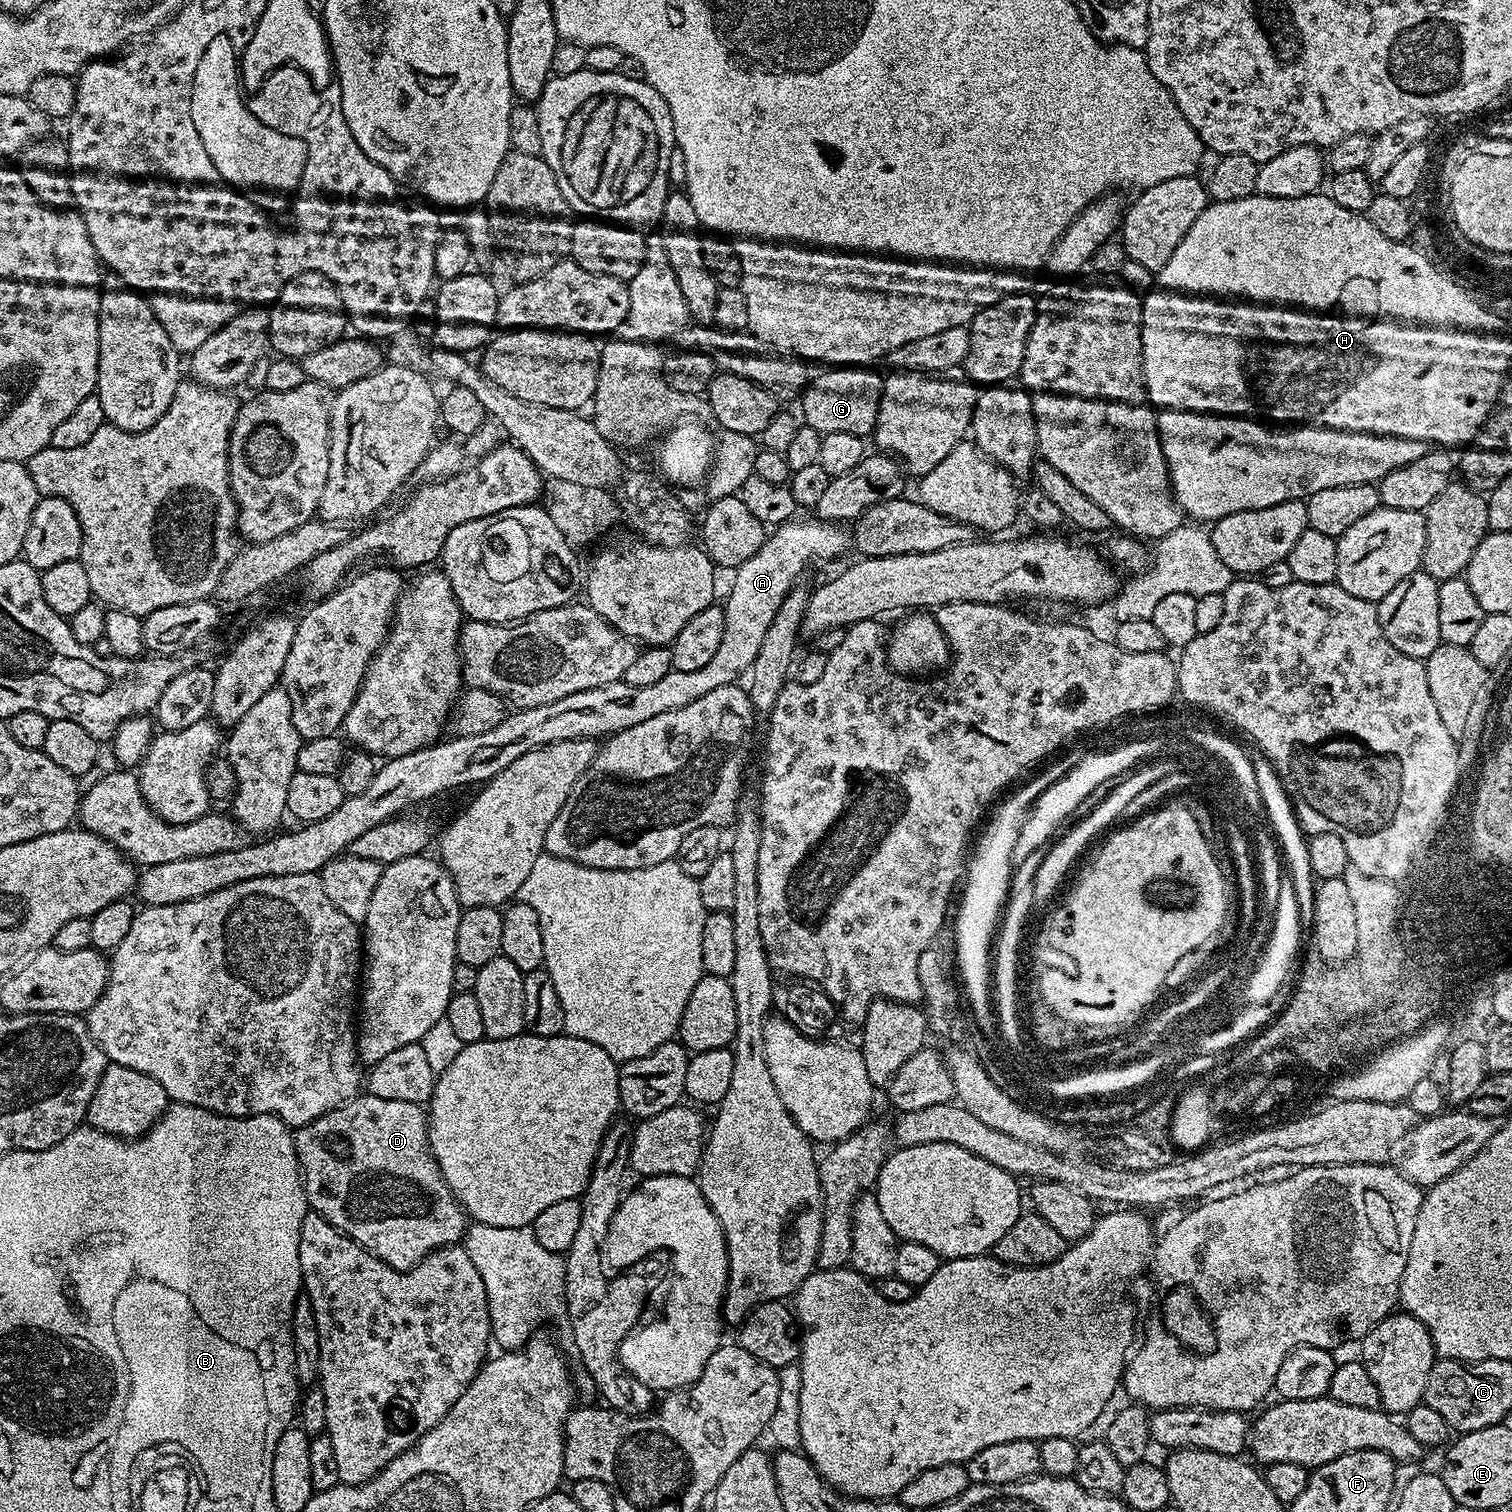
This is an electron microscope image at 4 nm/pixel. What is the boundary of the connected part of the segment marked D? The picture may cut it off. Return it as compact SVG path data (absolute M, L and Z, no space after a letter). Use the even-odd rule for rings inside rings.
M357 1094L338 1108L331 1108L326 1114L322 1114L295 1129L296 1157L300 1163L300 1170L304 1178L304 1193L308 1199L309 1209L325 1216L339 1232L345 1232L353 1242L361 1244L366 1251L372 1253L379 1260L384 1260L391 1268L407 1270L423 1260L433 1248L446 1248L456 1246L465 1239L466 1213L460 1203L452 1197L452 1191L448 1189L447 1182L440 1175L440 1167L432 1156L432 1149L428 1147L428 1123L423 1107L414 1102L394 1102L386 1098Z

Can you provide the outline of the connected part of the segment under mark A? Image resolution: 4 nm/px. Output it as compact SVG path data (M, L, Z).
M796 518L779 525L773 531L776 533L773 536L771 533L765 539L758 554L737 568L737 577L730 582L729 588L732 589L728 592L728 601L722 604L722 642L718 642L714 658L710 658L702 670L670 671L666 678L653 682L651 686L630 686L617 682L598 686L594 690L582 690L578 694L558 698L558 702L550 702L546 706L509 711L504 720L494 726L494 730L469 736L456 734L453 740L445 739L422 750L391 757L377 767L374 782L370 782L362 794L345 796L342 806L338 806L338 810L334 810L334 814L327 818L313 824L300 824L293 832L286 832L282 836L272 834L259 839L262 841L258 844L248 842L222 854L177 858L174 862L147 865L139 873L134 892L144 899L145 905L170 906L197 900L206 894L214 894L214 890L222 890L226 886L254 878L319 873L330 861L345 855L350 842L366 834L366 830L391 820L393 816L407 813L411 804L432 800L443 792L452 792L467 784L483 786L502 774L502 770L506 770L514 758L522 758L522 754L538 746L546 746L550 742L615 736L617 732L638 726L638 722L646 722L646 718L658 718L658 714L690 706L690 702L698 702L698 698L710 694L710 690L735 685L739 681L736 679L740 675L741 679L751 669L754 658L758 658L762 638L766 638L766 630L770 630L770 622L778 606L782 606L786 594L791 588L797 587L799 580L796 579L815 559L832 560L844 551L849 551L849 533L845 529L843 532L839 523L811 519L800 521L800 518Z

